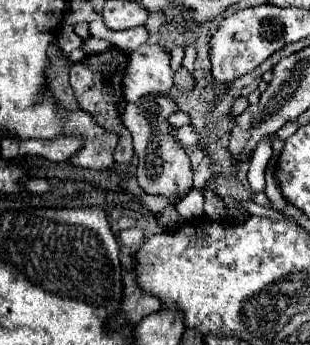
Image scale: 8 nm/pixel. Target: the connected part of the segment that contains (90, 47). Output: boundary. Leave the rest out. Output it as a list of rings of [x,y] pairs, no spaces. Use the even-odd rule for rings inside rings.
[[[95,37],[85,39],[83,45],[81,45],[81,49],[83,49],[85,53],[99,53],[109,47],[111,47],[111,43],[102,39],[95,39]]]

